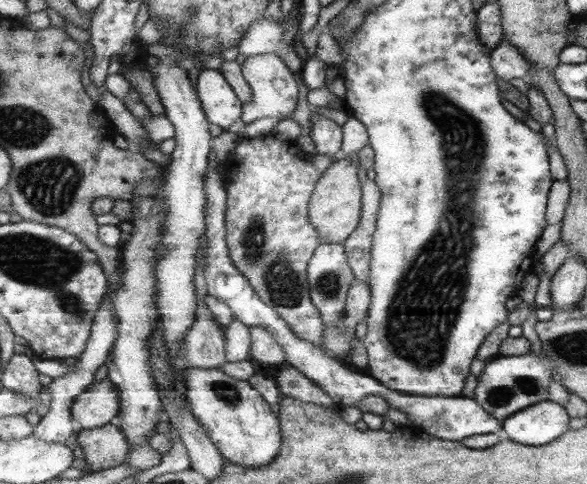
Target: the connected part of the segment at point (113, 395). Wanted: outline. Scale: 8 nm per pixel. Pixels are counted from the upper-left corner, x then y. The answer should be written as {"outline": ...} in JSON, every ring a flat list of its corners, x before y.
{"outline":[[108,377,90,383,88,389,74,396,70,404,70,417,78,422,77,429,98,428,115,422,117,413,117,390]]}

